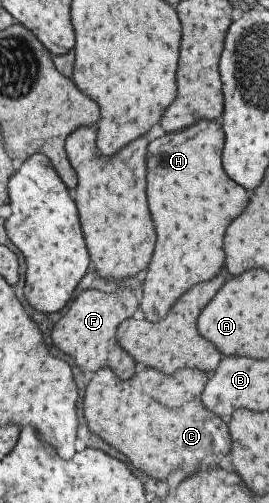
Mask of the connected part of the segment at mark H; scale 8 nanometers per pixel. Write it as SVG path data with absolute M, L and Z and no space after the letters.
M198 120L182 132L164 134L152 140L146 148L146 198L152 224L156 230L156 244L152 258L148 262L140 310L148 322L158 322L168 312L172 302L190 286L210 280L222 266L222 236L226 226L234 216L242 212L248 202L248 194L242 186L234 184L222 170L220 150L222 150L222 127L209 120Z

